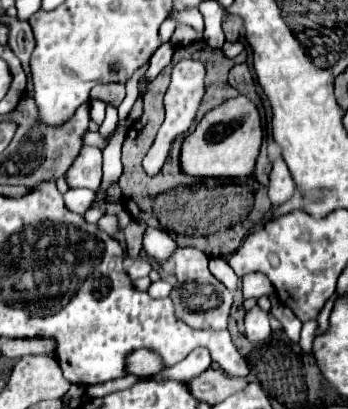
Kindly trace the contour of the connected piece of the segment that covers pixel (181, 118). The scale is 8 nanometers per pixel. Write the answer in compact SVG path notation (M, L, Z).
M180 59L176 63L176 67L172 69L172 83L170 83L166 95L164 95L166 119L164 119L160 131L158 131L158 137L156 137L154 145L150 147L150 151L144 157L144 169L146 169L148 175L156 175L162 169L162 165L164 165L168 153L170 153L172 139L190 129L190 125L194 121L194 115L196 115L196 109L198 109L198 103L204 95L204 73L206 73L204 65L200 61L194 61L194 59Z

